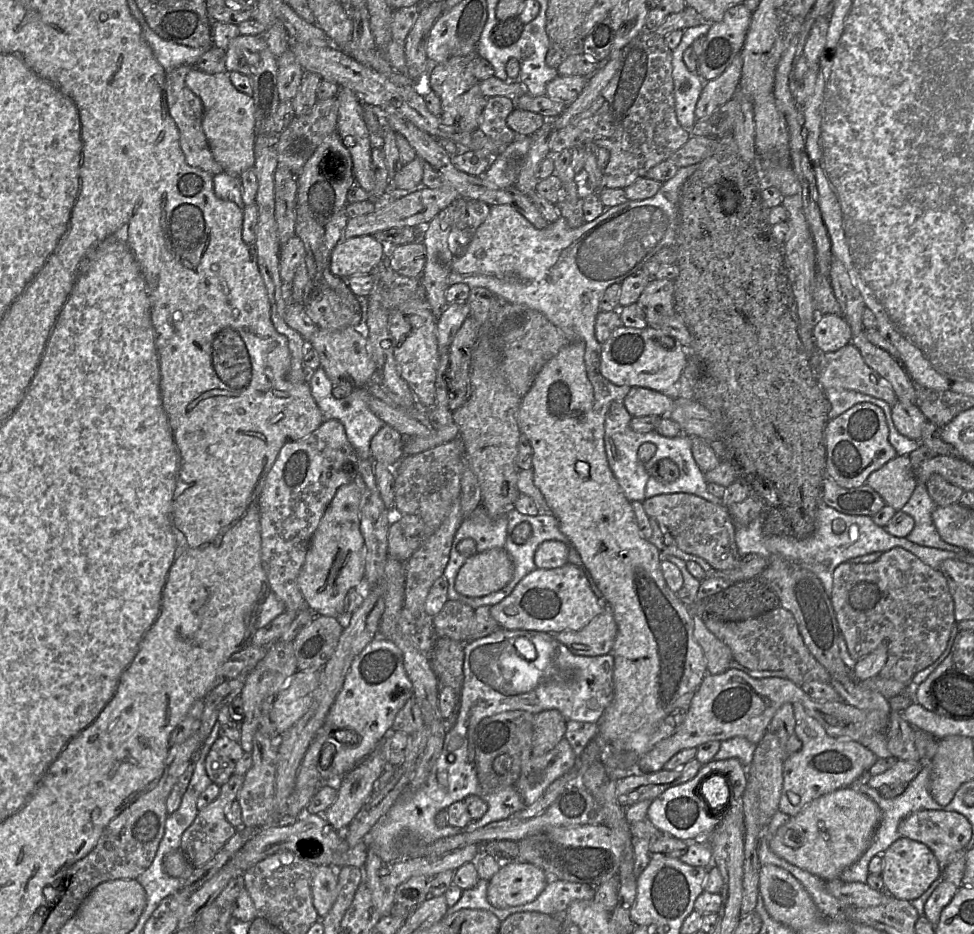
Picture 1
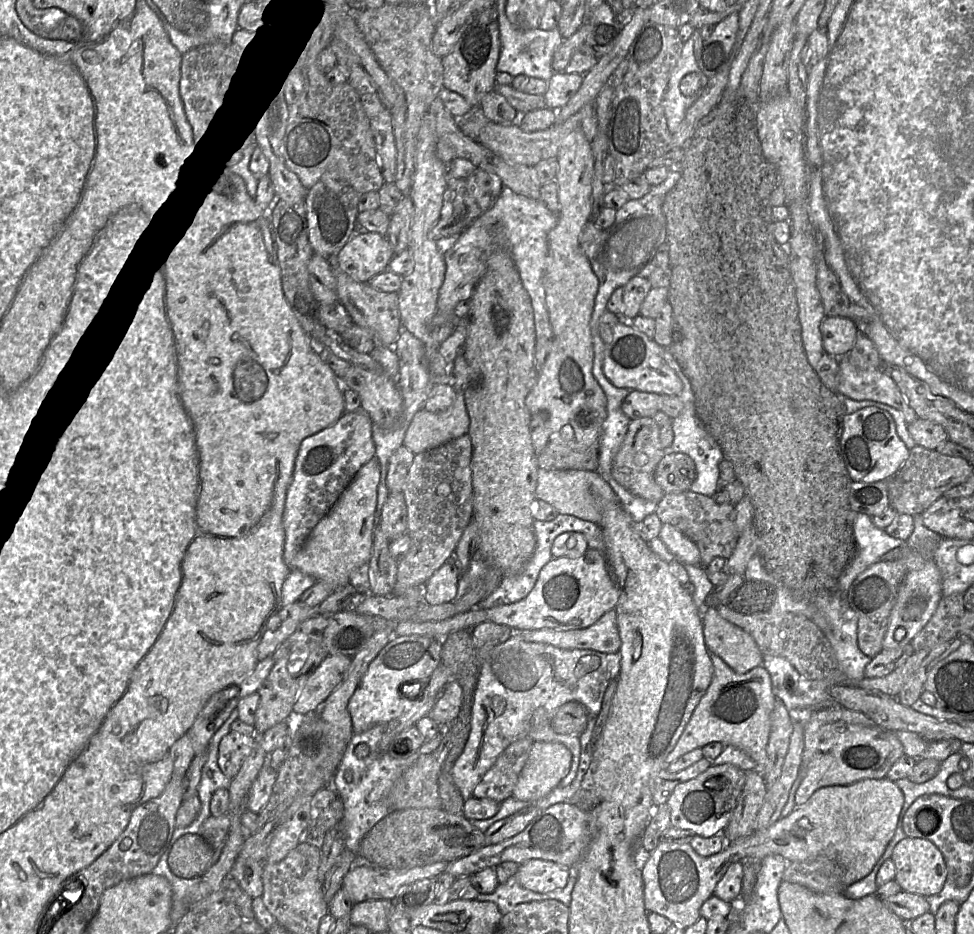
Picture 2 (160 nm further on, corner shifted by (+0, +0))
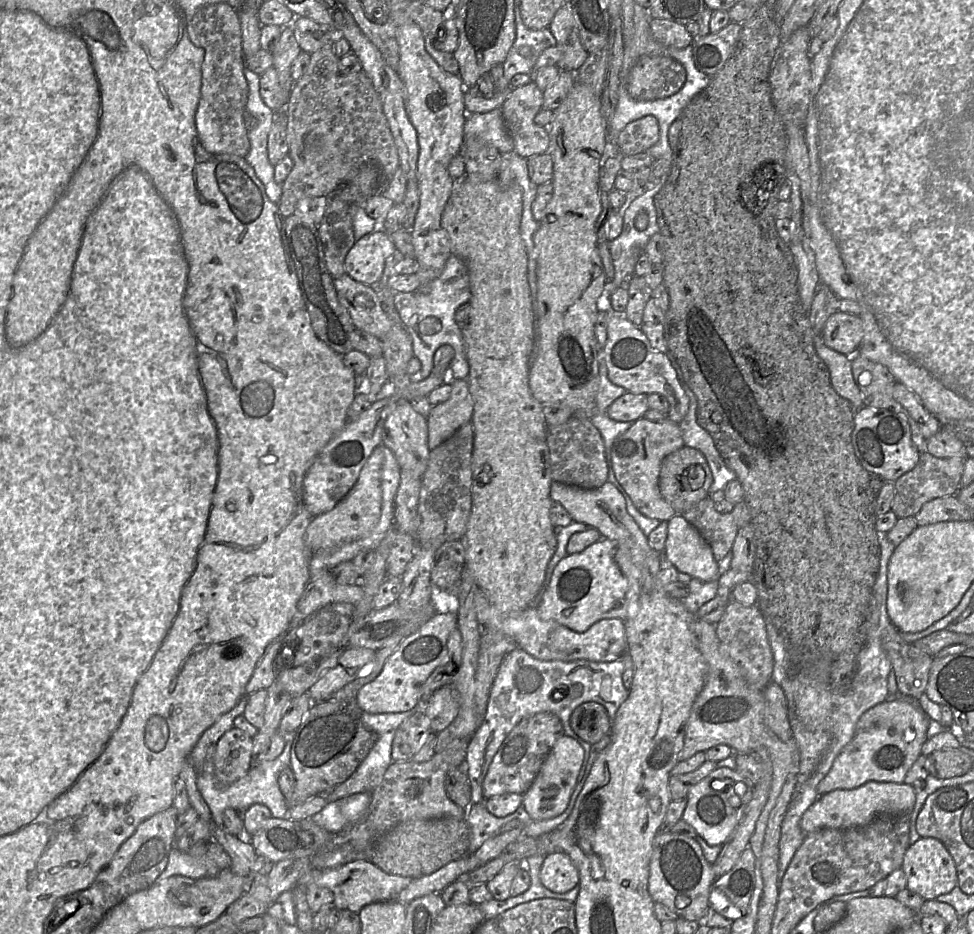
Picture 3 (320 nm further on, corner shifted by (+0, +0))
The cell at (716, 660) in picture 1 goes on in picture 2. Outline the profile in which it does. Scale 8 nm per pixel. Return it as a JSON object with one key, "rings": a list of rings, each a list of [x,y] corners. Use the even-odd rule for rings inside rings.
{"rings":[[[705,607],[702,622],[708,651],[719,656],[734,672],[744,674],[763,664],[764,655],[753,637],[722,618],[717,607]]]}

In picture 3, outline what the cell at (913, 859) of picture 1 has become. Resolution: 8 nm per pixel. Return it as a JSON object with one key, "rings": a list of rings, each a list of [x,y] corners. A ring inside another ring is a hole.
{"rings":[[[924,837],[910,844],[905,852],[901,869],[906,876],[906,888],[925,900],[936,899],[958,885],[955,862],[944,844],[935,838]]]}

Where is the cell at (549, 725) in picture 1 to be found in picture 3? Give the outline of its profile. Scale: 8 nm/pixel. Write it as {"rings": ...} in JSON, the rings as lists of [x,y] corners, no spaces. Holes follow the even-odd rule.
{"rings":[[[586,702],[576,707],[570,716],[570,726],[587,743],[599,742],[611,730],[606,708],[597,702]]]}

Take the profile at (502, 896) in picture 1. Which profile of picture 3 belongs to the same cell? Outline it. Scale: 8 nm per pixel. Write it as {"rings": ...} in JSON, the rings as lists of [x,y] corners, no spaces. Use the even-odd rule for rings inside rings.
{"rings":[[[565,853],[546,855],[539,878],[548,890],[555,893],[567,893],[580,882],[578,868]]]}

